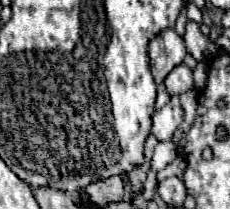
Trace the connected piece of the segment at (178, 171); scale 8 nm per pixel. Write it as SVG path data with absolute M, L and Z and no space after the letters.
M177 156L174 161L168 164L163 170L158 172L157 180L160 183L169 176L178 176L179 178L183 178L186 167L187 164L185 158L178 158Z

